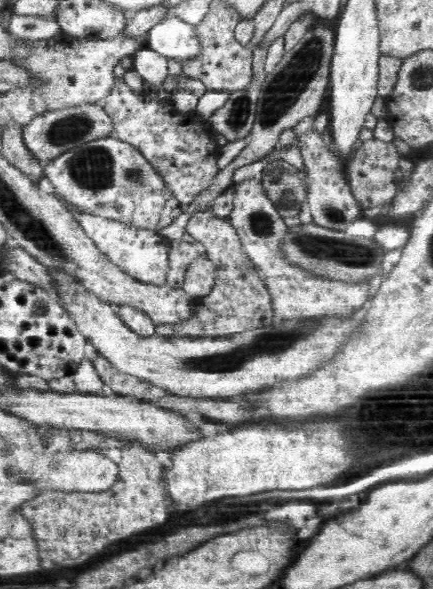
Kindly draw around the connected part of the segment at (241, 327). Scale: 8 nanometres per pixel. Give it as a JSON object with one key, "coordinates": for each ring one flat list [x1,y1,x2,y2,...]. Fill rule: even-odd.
{"coordinates":[[207,211,198,214,188,230,195,242,204,245,206,256,215,265,215,285,207,295,191,298,193,307,189,319,174,324,156,325,155,334,167,337,215,338,237,336,251,329,271,325,274,322,274,311,271,309,270,293,257,267,243,250,233,222]]}

